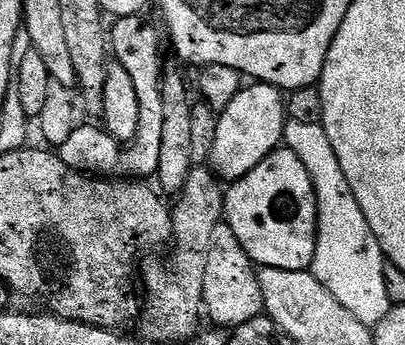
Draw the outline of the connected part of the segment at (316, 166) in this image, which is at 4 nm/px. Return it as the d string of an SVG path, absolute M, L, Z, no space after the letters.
M289 120L284 128L283 144L302 159L302 167L306 167L316 192L316 250L310 270L312 276L354 315L354 319L369 327L376 326L384 318L389 304L384 274L386 258L374 231L370 231L366 215L362 215L362 207L358 207L358 199L354 199L354 191L350 191L350 183L346 183L346 175L342 175L342 163L338 163L338 155L334 155L334 147L330 147L323 124Z

